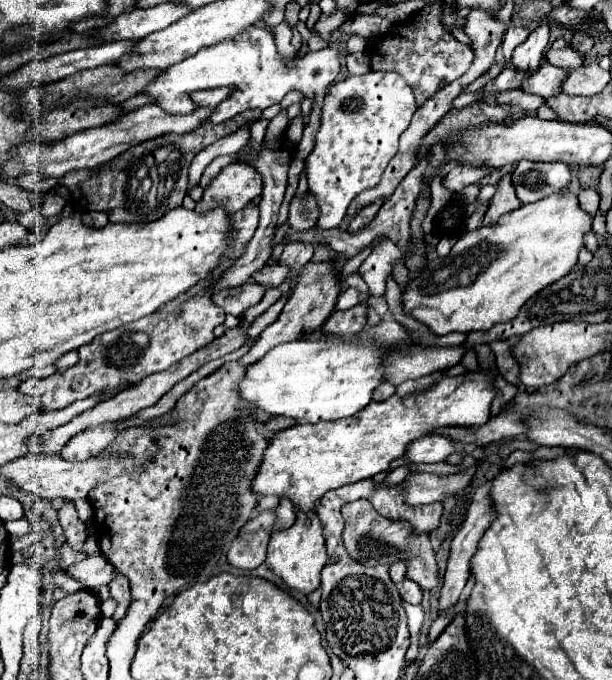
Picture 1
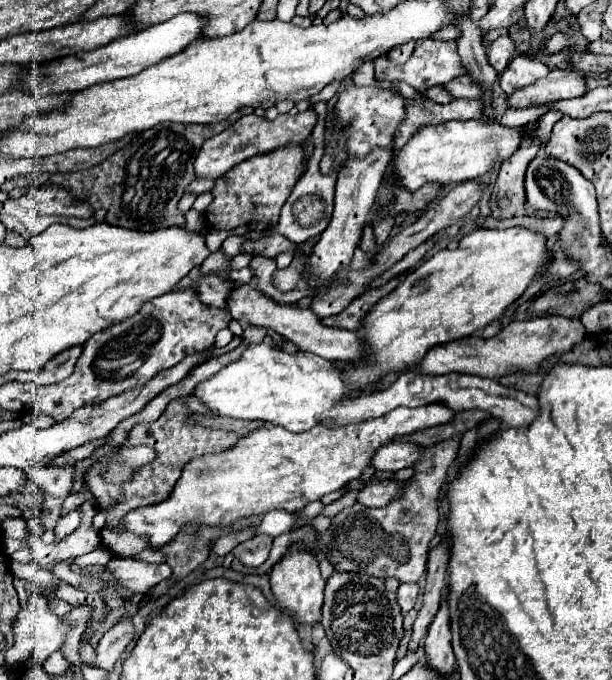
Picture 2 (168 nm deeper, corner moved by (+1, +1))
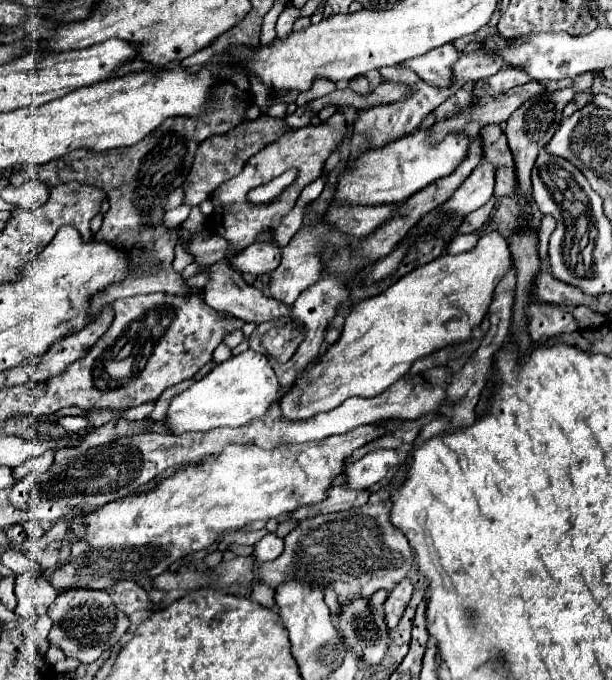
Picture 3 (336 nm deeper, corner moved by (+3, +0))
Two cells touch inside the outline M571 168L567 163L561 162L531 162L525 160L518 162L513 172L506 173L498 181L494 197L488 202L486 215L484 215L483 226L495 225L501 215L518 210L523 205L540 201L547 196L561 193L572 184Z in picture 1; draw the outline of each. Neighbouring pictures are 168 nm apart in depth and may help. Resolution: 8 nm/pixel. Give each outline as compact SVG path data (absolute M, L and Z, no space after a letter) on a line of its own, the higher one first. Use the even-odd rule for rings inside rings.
M518 162L512 172L512 184L524 205L561 193L572 184L571 168L561 162Z
M512 172L506 173L504 177L498 181L494 197L488 202L486 215L484 215L483 226L495 225L501 215L507 212L518 210L523 205L515 192L512 184Z

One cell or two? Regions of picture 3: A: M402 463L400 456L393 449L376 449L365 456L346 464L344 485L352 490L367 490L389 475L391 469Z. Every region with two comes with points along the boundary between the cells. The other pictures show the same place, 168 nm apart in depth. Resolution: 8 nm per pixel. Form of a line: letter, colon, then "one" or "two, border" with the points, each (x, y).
A: one

